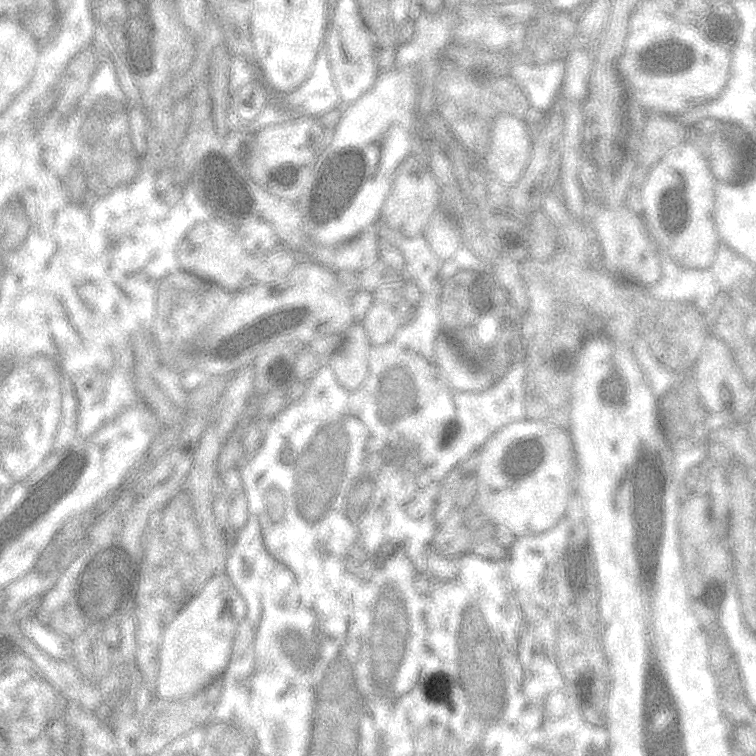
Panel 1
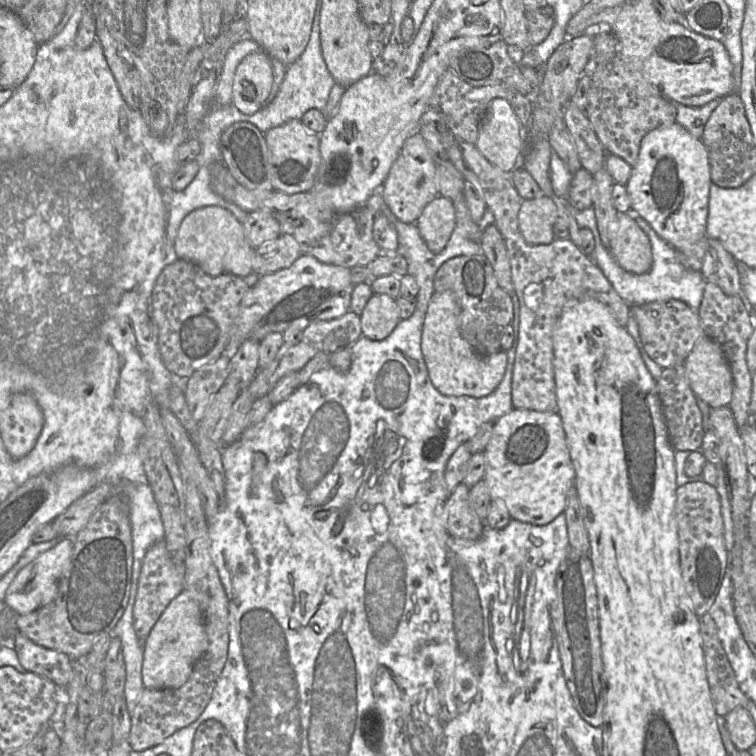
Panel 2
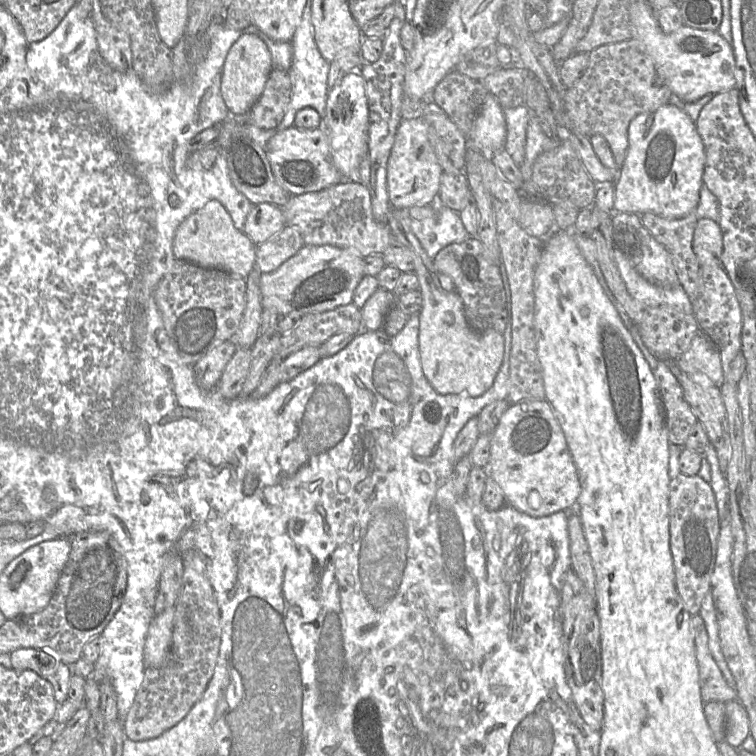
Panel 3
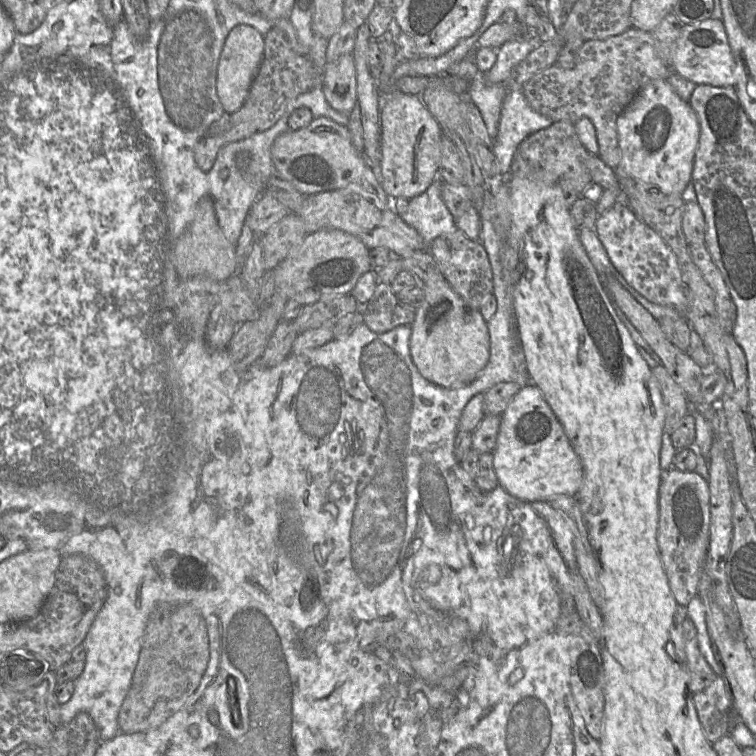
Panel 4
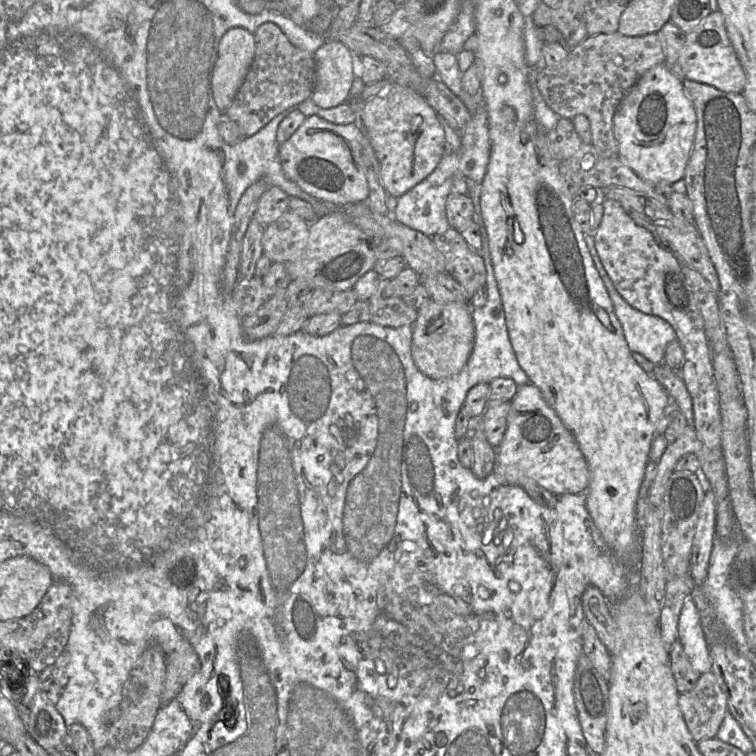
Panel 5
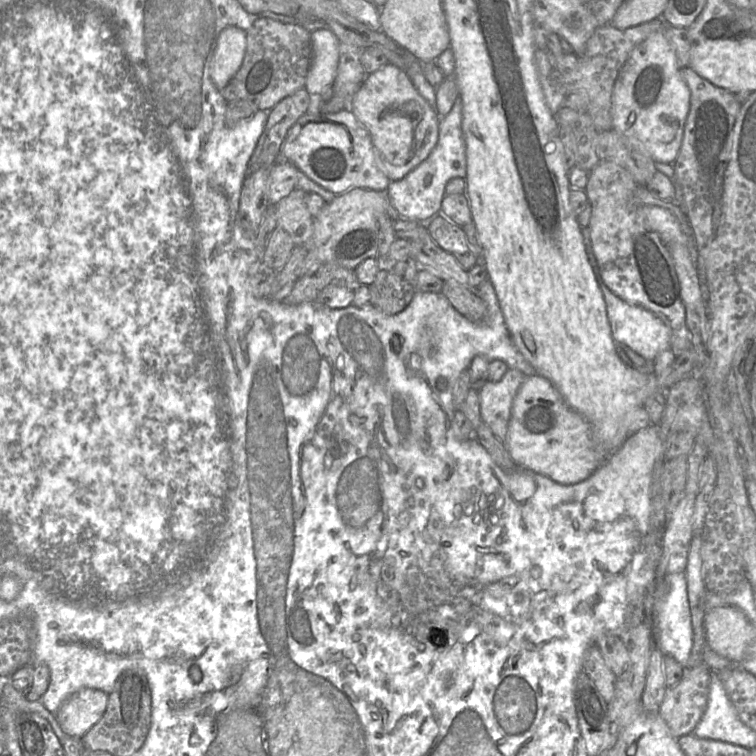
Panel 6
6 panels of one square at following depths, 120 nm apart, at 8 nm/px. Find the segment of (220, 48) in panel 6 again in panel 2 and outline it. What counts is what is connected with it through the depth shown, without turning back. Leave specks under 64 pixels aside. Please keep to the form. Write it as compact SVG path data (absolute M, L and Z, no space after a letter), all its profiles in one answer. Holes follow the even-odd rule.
M262 49L248 54L235 71L232 104L243 114L255 114L269 98L273 81L271 57Z

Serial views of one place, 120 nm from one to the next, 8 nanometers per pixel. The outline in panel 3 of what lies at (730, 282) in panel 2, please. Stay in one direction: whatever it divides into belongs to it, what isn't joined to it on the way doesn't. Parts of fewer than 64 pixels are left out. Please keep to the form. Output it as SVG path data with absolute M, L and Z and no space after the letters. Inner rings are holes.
M709 218L699 219L694 230L692 246L700 265L721 265L723 236L718 223Z

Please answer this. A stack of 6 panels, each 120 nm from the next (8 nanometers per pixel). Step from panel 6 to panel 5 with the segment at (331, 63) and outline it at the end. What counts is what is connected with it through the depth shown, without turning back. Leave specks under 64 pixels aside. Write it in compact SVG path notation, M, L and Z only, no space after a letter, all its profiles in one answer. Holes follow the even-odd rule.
M327 39L315 54L316 77L311 97L322 108L345 103L355 78L356 59L339 39Z

